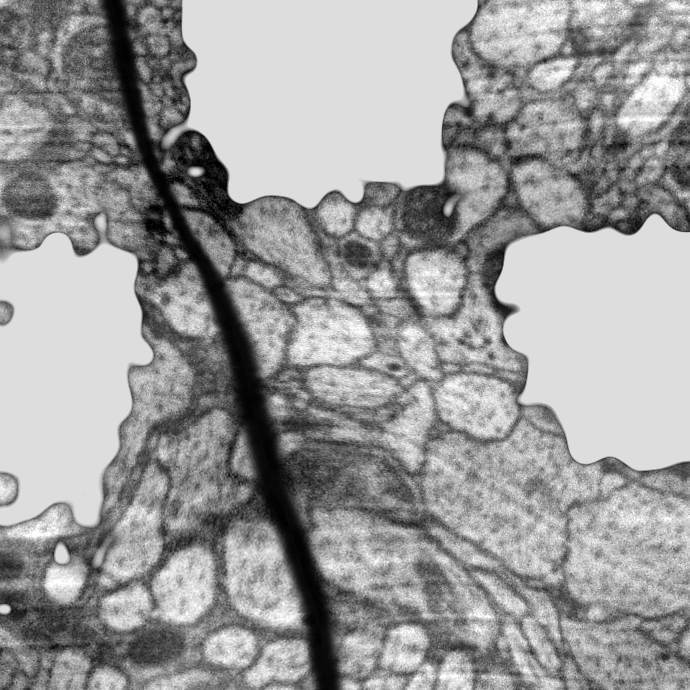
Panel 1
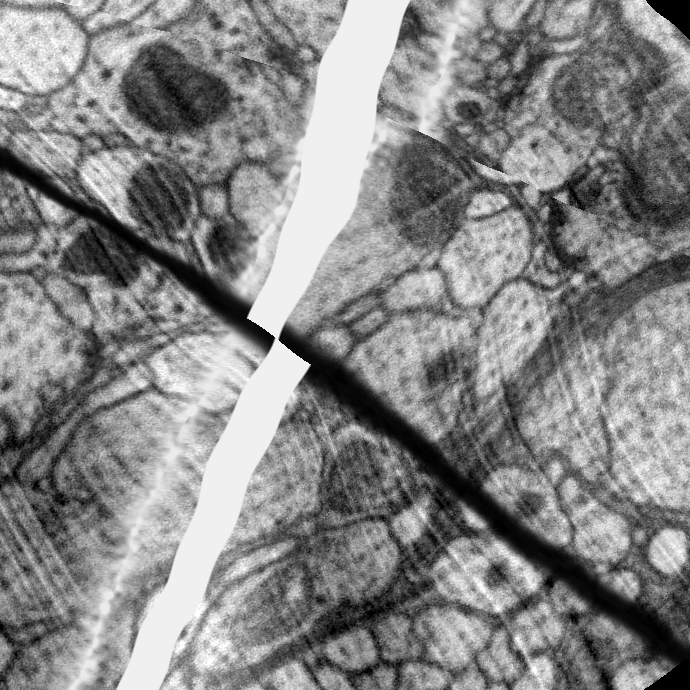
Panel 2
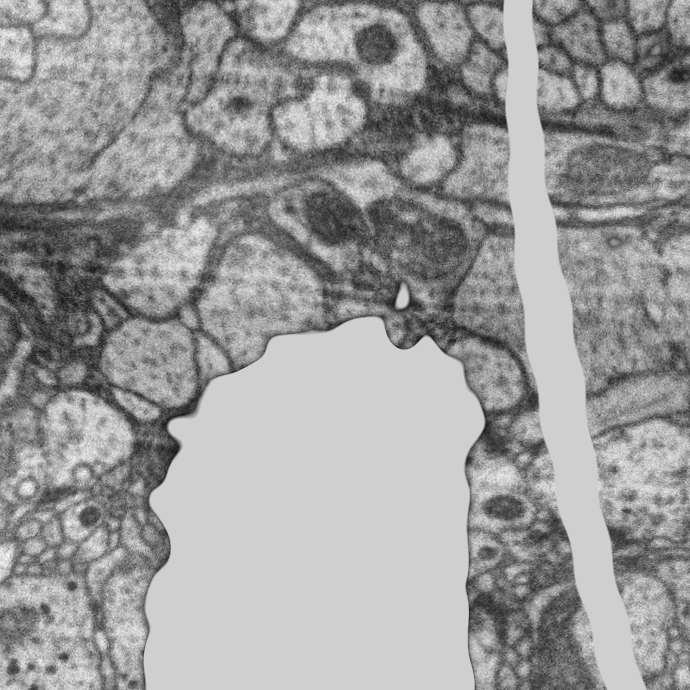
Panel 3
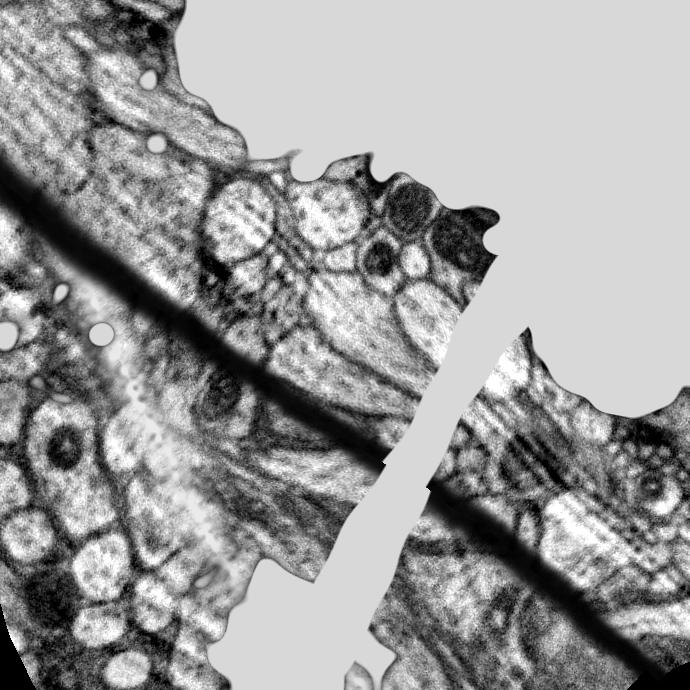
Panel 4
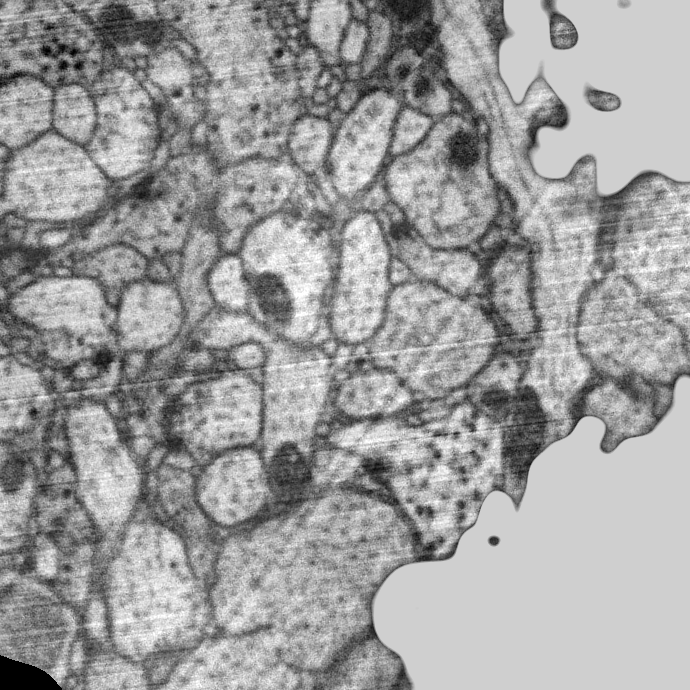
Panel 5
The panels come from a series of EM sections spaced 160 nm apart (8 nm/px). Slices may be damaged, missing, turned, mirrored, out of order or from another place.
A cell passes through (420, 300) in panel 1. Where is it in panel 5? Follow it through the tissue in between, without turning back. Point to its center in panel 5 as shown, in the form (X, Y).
(210, 417)

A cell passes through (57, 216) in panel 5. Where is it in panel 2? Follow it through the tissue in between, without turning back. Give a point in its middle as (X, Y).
(33, 54)

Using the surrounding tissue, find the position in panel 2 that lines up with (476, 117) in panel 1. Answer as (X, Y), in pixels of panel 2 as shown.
(92, 116)

